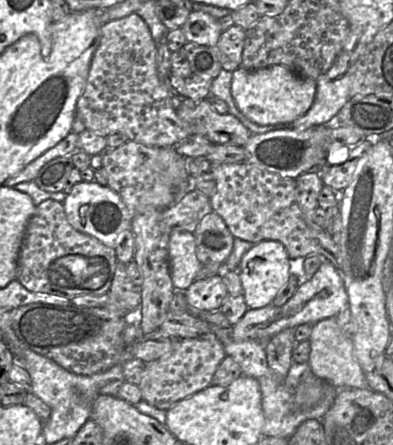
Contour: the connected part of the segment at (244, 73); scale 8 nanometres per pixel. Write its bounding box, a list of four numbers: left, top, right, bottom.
[231,65,316,126]

